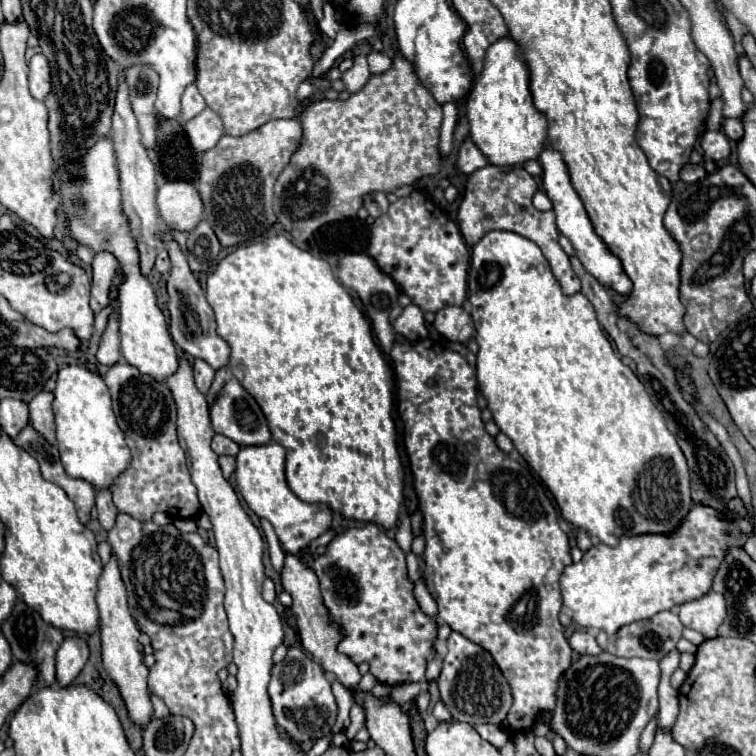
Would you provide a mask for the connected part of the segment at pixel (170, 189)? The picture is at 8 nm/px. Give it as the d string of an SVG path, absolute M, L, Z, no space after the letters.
M168 181L156 195L158 213L170 229L192 231L204 217L200 193L186 181Z

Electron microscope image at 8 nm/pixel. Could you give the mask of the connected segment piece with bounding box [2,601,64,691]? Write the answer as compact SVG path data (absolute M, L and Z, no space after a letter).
M18 601L14 611L12 611L12 615L2 625L2 633L4 633L6 641L10 643L14 661L32 663L34 665L34 669L36 669L34 691L56 683L56 677L54 677L54 655L56 655L56 649L60 647L60 643L64 641L64 635L62 635L60 629L54 629L54 627L46 625L36 611L32 611L28 605L24 605L24 601Z

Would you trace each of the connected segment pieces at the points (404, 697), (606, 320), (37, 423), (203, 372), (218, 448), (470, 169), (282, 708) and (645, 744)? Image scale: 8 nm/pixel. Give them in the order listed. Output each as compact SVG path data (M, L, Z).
M424 681L424 683L408 683L408 685L394 685L392 687L392 693L390 693L390 697L396 701L396 703L400 703L400 705L404 705L406 701L410 701L410 699L414 699L422 689L426 689L428 687L428 683Z
M576 255L570 257L572 269L574 273L580 277L582 281L582 295L594 305L596 315L600 325L608 331L608 335L616 341L616 347L620 351L620 355L628 355L636 361L636 375L640 377L642 385L646 387L646 391L650 393L652 401L656 403L656 407L662 411L666 425L670 429L670 433L674 433L680 449L686 455L686 461L690 465L690 477L692 477L692 499L698 505L708 505L716 509L716 515L724 521L732 521L734 517L730 515L730 511L726 509L728 501L732 501L736 497L736 485L734 485L734 465L728 459L728 455L724 453L722 445L718 443L718 439L712 435L712 431L706 427L706 423L698 417L698 413L694 411L694 407L690 403L684 401L682 393L676 387L676 379L674 379L674 369L666 363L666 355L658 345L658 339L644 333L640 329L640 325L636 325L632 319L628 317L620 317L618 313L618 305L614 303L612 295L582 267L582 263L578 261Z
M42 391L30 401L30 419L36 431L40 431L48 443L56 443L56 427L54 427L54 413L52 413L52 391Z
M196 359L194 361L194 383L196 383L198 391L206 395L210 385L212 385L212 381L214 381L214 369L206 361Z
M214 435L212 449L214 449L216 455L232 455L232 457L236 457L238 451L240 451L240 447L232 439L228 439L224 435Z
M466 139L458 151L458 169L464 175L474 173L476 169L482 169L484 165L488 165L486 157L480 153L480 149L472 143L472 139Z
M290 647L286 659L272 667L268 693L272 699L276 725L284 729L292 737L292 741L322 739L330 733L330 725L334 725L336 715L338 715L330 681L326 679L324 669L314 659L310 659L300 647Z
M652 719L650 725L648 725L648 727L644 729L644 733L642 733L642 739L640 739L640 749L642 749L642 753L648 753L648 749L652 747L654 731L656 731L656 719Z

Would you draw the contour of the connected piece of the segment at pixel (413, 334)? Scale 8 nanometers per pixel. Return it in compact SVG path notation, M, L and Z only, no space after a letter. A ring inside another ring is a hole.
M408 305L402 309L400 317L394 321L394 329L396 333L404 335L410 341L416 341L428 335L426 325L424 325L424 315L416 305Z

